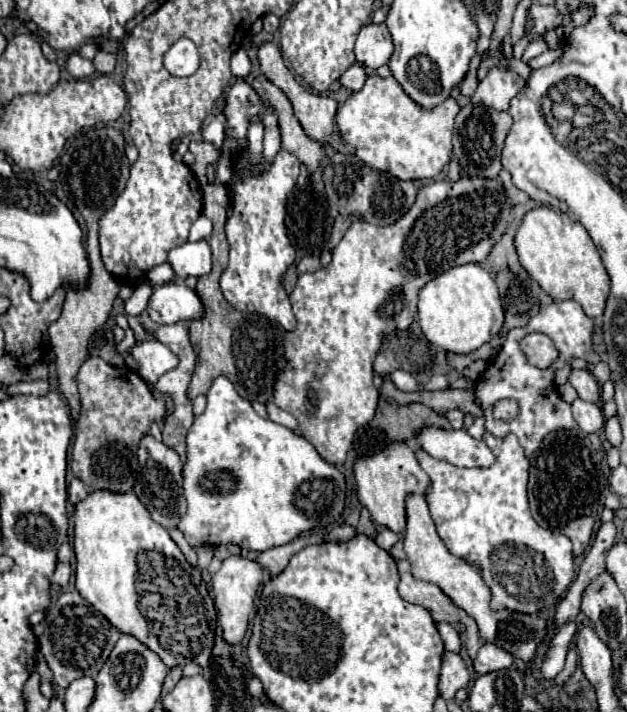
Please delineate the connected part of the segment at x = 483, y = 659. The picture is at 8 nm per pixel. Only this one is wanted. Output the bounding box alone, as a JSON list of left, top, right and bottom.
[472,644,512,674]

